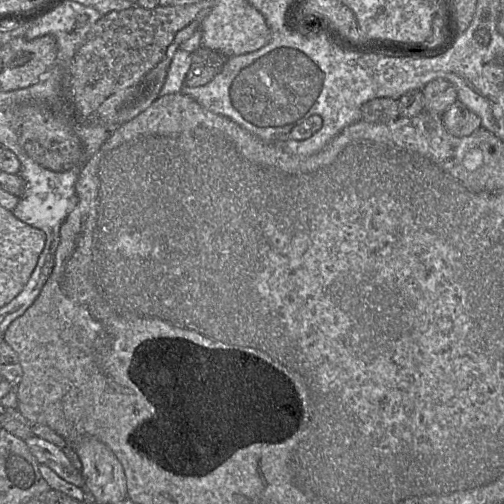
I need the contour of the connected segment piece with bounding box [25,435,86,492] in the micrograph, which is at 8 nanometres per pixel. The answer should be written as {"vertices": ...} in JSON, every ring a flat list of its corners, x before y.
{"vertices":[[35,435,25,441,40,464,50,467,61,478,80,487,85,492,86,485,82,471,73,466,71,460,60,447]]}

